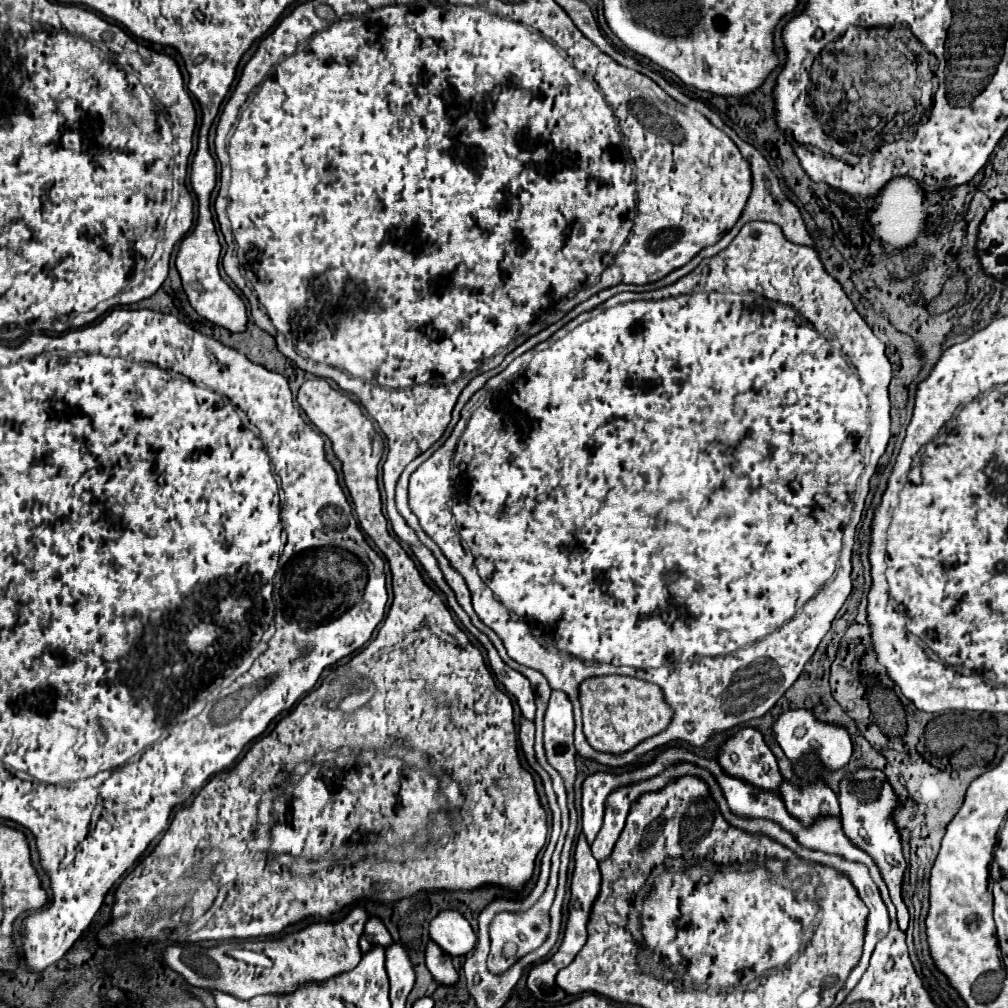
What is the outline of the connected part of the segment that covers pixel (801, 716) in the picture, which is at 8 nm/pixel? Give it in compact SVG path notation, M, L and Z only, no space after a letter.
M796 708L796 710L786 710L782 712L774 724L772 730L776 734L776 742L780 744L780 748L784 750L784 754L792 760L796 772L802 776L804 774L804 766L800 764L804 754L816 754L820 758L820 762L828 768L828 770L836 770L836 768L844 768L852 756L852 740L848 736L848 730L842 724L836 722L822 722L814 716L812 710L808 708Z

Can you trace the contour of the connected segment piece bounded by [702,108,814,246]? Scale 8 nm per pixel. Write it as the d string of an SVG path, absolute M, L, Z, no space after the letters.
M702 108L702 112L704 112L704 116L706 116L716 128L720 128L722 132L726 132L726 134L732 138L732 142L740 148L742 156L750 162L750 170L752 170L752 194L750 194L750 198L748 198L748 202L746 202L746 208L744 208L740 220L736 222L736 226L734 226L732 230L726 232L726 234L730 236L730 240L734 240L734 236L738 234L738 230L740 230L746 222L750 222L750 220L764 220L764 222L774 222L774 224L778 224L778 226L784 230L784 234L786 234L788 240L792 240L792 242L796 242L796 244L808 244L808 246L814 246L814 242L812 242L812 238L808 236L808 230L806 230L806 226L804 226L804 222L802 222L802 216L800 216L798 208L796 208L796 206L788 200L788 196L782 192L780 182L778 182L776 174L770 170L766 158L764 158L754 146L742 142L742 140L736 136L736 132L734 132L732 128L728 128L728 126L720 120L720 116L718 116L716 112L712 112L710 108Z

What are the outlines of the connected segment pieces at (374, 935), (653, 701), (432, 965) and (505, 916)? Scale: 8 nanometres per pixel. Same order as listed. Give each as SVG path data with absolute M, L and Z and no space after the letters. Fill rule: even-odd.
M370 916L368 922L366 922L366 928L364 928L364 934L360 938L360 948L362 952L366 952L368 948L372 948L372 944L392 944L392 936L388 932L388 928L384 926L382 918L378 916Z
M600 676L584 680L580 684L580 704L584 734L590 746L602 752L626 752L640 740L662 732L672 718L672 710L668 710L668 704L664 704L660 688L626 676Z
M432 940L426 944L426 966L440 984L456 984L458 982L458 974L452 966L452 956L442 952L442 948L436 946Z
M554 856L554 858L552 858L552 872L550 872L548 886L546 886L544 894L540 896L540 900L538 900L530 910L526 910L526 912L500 912L500 914L494 916L494 920L492 920L492 924L490 924L490 938L492 938L492 950L490 950L490 956L488 956L488 968L490 968L490 972L504 972L504 970L508 970L520 956L532 952L534 948L538 948L538 946L546 940L548 928L550 928L550 924L548 924L548 920L550 920L548 910L550 910L550 906L552 906L554 892L556 892L558 864L560 864L560 860ZM506 942L514 942L514 944L518 946L518 952L516 952L514 956L510 956L510 958L504 956L504 944L506 944Z

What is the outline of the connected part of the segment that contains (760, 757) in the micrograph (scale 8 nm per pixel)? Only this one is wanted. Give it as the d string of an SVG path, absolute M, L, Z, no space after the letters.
M742 728L718 746L718 764L730 776L748 780L760 788L778 792L782 774L762 734L754 728Z

